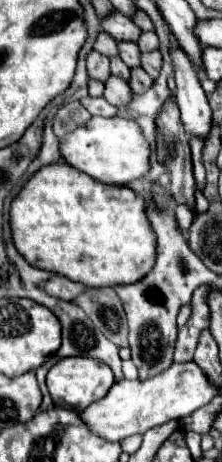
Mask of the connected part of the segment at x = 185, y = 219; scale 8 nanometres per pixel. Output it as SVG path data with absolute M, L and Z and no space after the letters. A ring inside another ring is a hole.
M176 206L174 208L174 220L176 220L176 224L178 224L178 228L186 234L188 232L188 228L190 228L190 224L192 224L192 212L190 212L190 208L188 206Z

